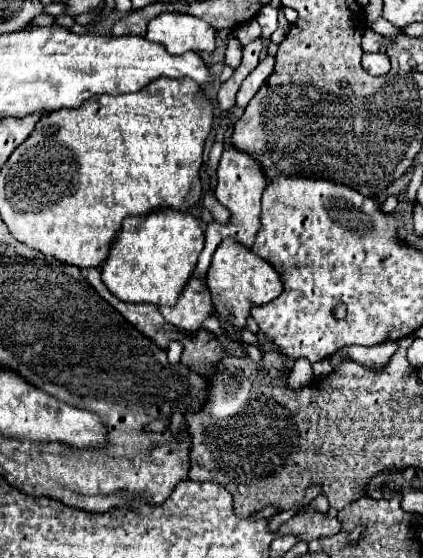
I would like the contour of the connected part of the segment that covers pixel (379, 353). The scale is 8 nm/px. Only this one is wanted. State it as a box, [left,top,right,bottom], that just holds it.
[330,343,397,370]

